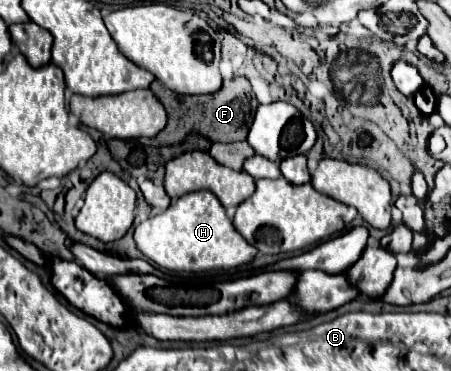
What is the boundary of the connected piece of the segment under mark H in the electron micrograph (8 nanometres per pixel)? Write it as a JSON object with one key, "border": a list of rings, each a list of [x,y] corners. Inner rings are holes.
{"border":[[[210,191],[188,193],[172,201],[166,211],[148,217],[134,229],[134,241],[146,259],[168,271],[232,269],[250,263],[256,255],[256,247],[234,229],[232,219],[226,217],[224,207]]]}

